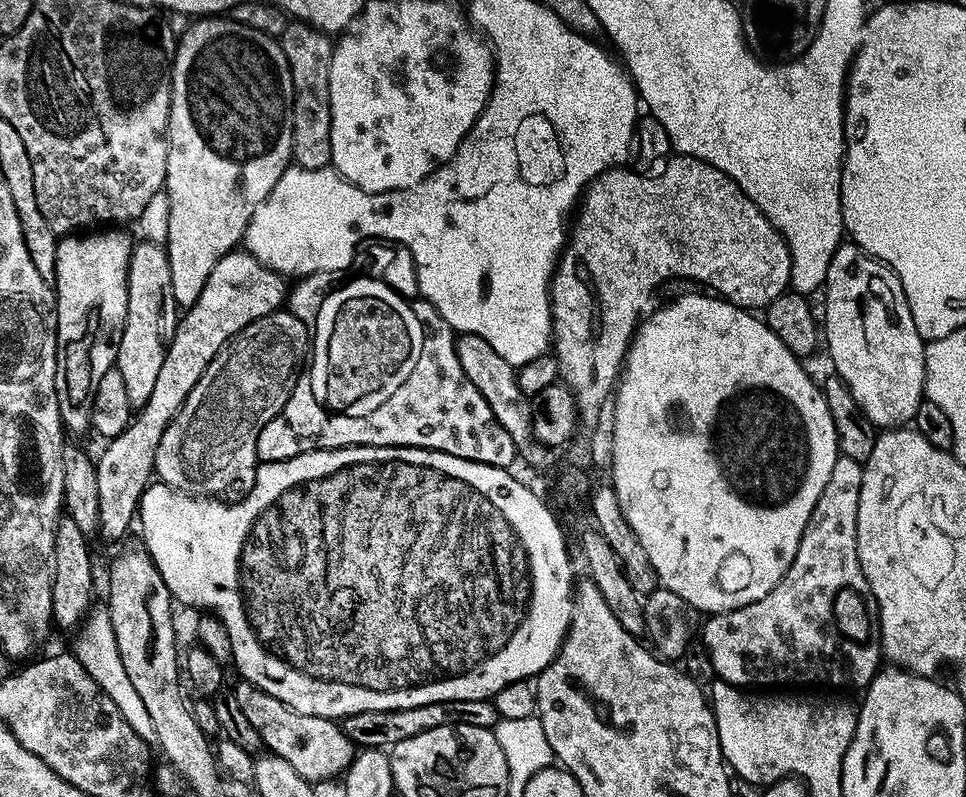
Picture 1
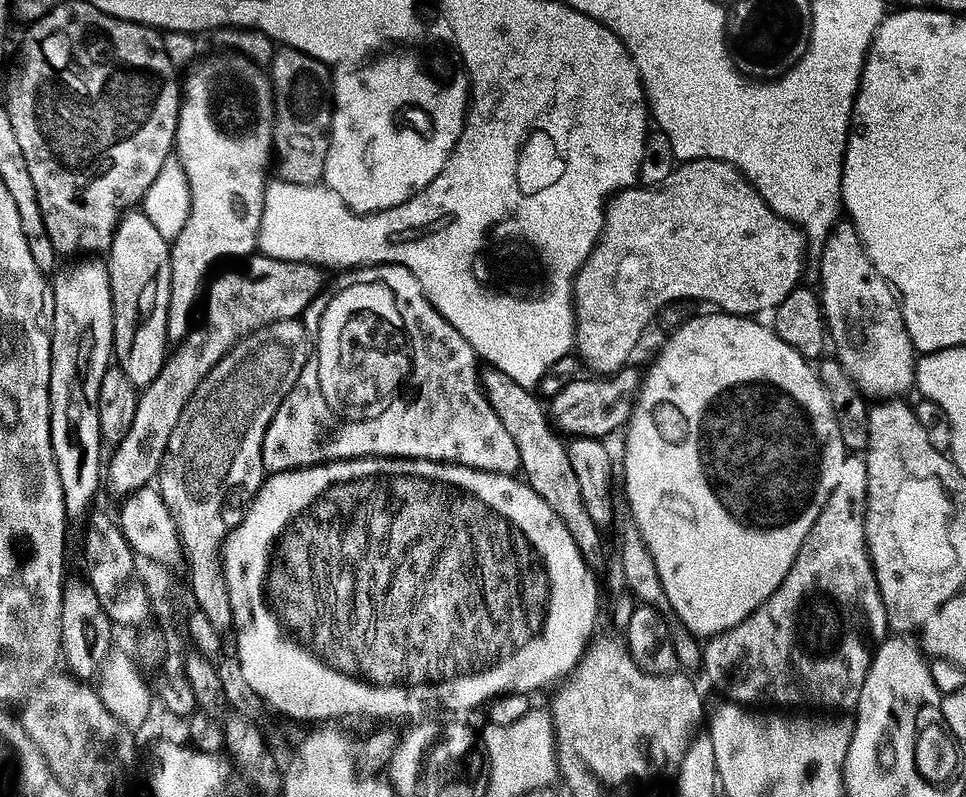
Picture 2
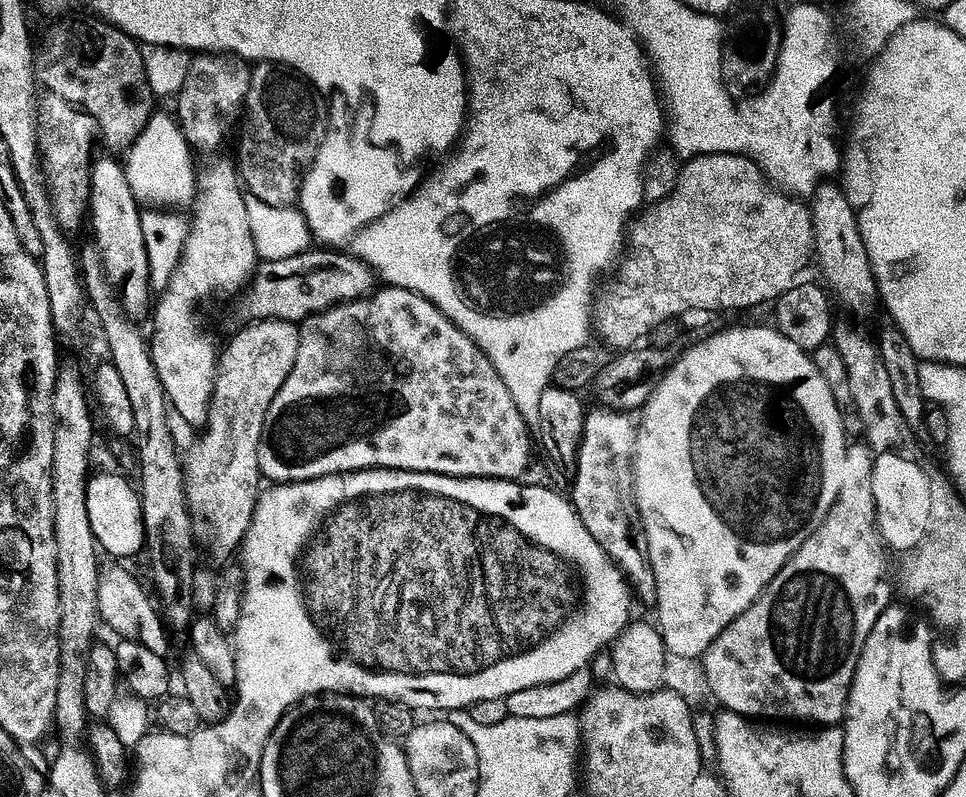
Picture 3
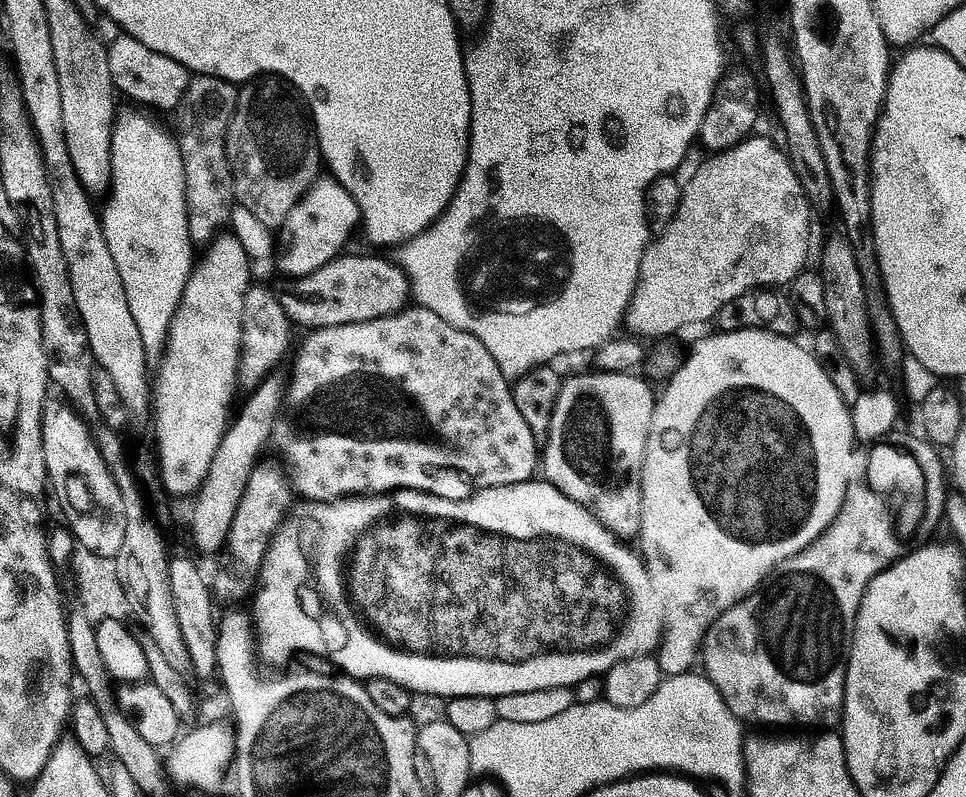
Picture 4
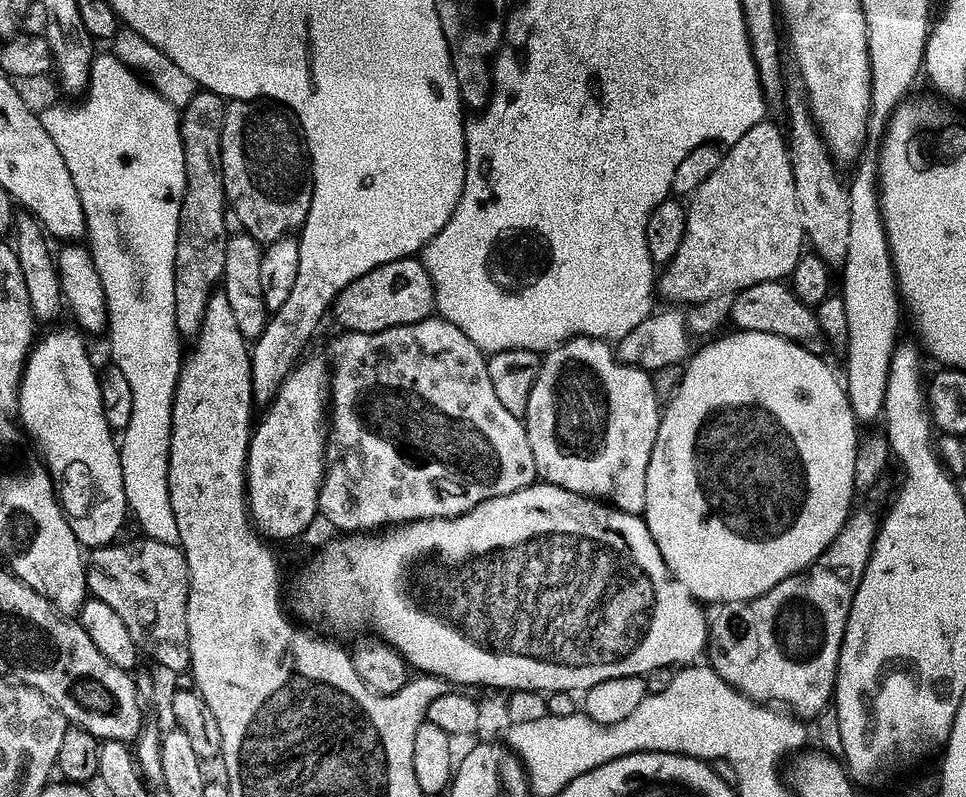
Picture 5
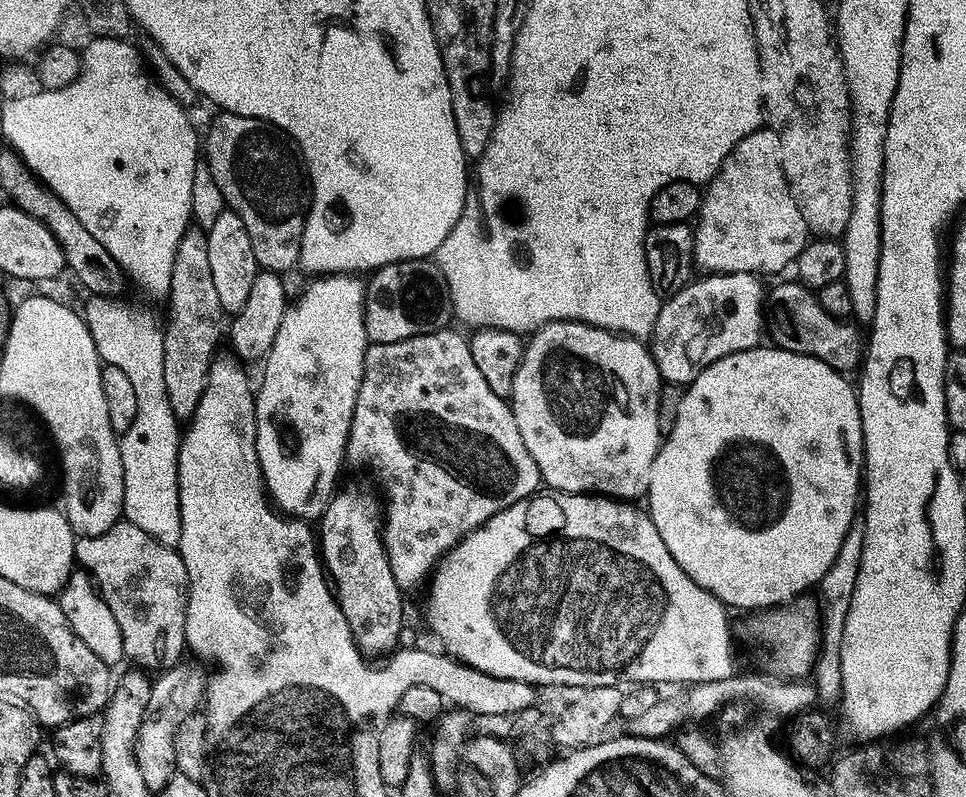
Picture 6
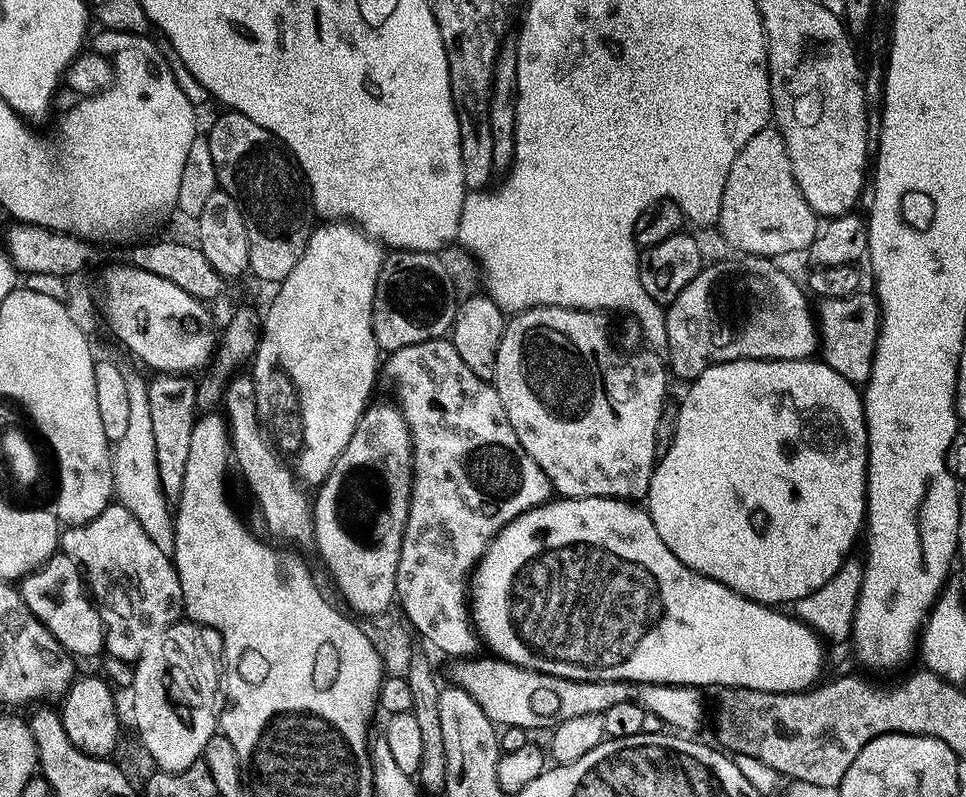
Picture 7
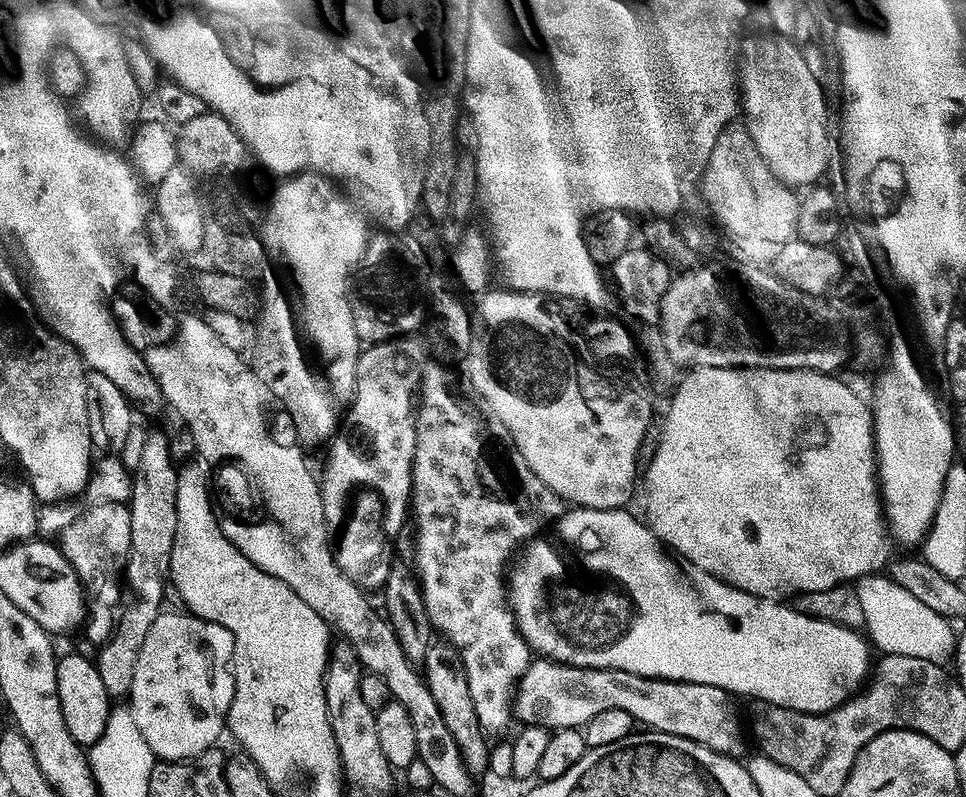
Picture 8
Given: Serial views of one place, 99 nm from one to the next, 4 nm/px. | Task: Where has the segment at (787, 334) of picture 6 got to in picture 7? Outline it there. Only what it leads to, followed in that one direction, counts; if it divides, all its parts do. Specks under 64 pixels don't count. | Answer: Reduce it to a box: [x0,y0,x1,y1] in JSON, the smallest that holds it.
[818,290,880,386]

